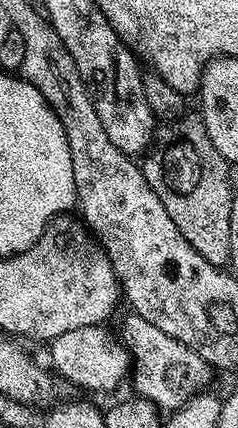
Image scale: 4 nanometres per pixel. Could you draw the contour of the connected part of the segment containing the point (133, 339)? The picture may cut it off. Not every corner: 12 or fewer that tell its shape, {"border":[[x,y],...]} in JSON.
{"border":[[128,315],[121,340],[138,396],[160,411],[206,390],[213,367]]}

